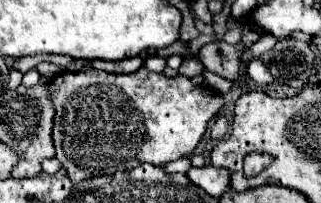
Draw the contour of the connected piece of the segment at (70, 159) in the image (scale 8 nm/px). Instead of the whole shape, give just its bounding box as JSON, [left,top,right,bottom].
[49,67,223,185]

